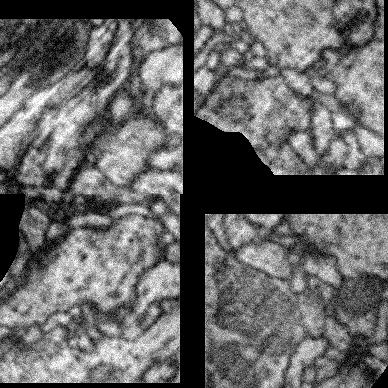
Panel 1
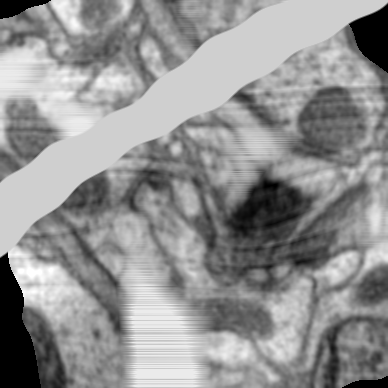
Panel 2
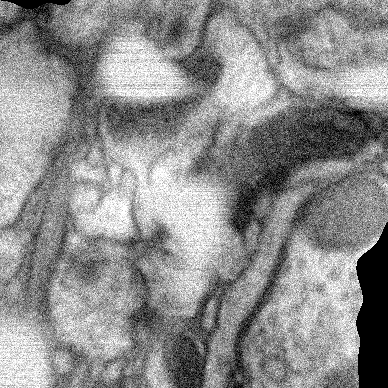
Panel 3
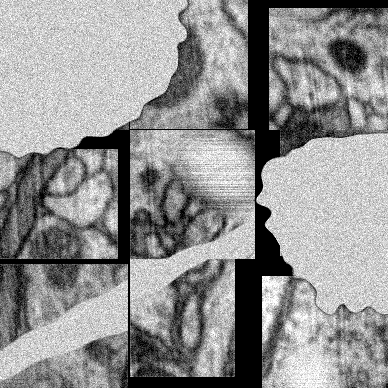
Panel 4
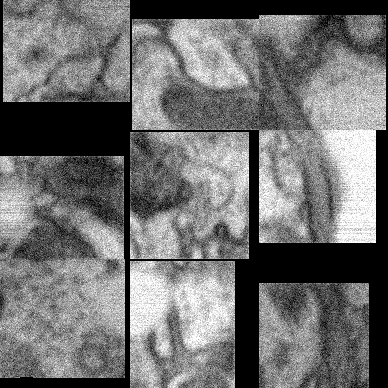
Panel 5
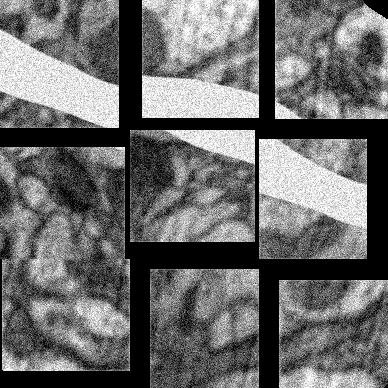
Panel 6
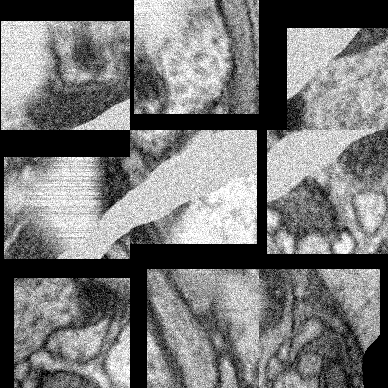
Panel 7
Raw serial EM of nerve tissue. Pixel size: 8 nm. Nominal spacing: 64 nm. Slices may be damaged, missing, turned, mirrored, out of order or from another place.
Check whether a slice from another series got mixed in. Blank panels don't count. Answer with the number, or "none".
1

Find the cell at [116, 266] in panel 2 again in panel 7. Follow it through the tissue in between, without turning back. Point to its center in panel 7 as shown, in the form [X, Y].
[309, 366]

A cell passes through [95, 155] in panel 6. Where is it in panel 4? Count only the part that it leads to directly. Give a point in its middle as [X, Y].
[223, 306]

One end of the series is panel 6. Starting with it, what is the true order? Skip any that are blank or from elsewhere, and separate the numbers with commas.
6, 2, 4, 5, 3, 7

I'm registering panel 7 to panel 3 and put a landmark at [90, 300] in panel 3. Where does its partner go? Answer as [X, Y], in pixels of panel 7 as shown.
[193, 55]

